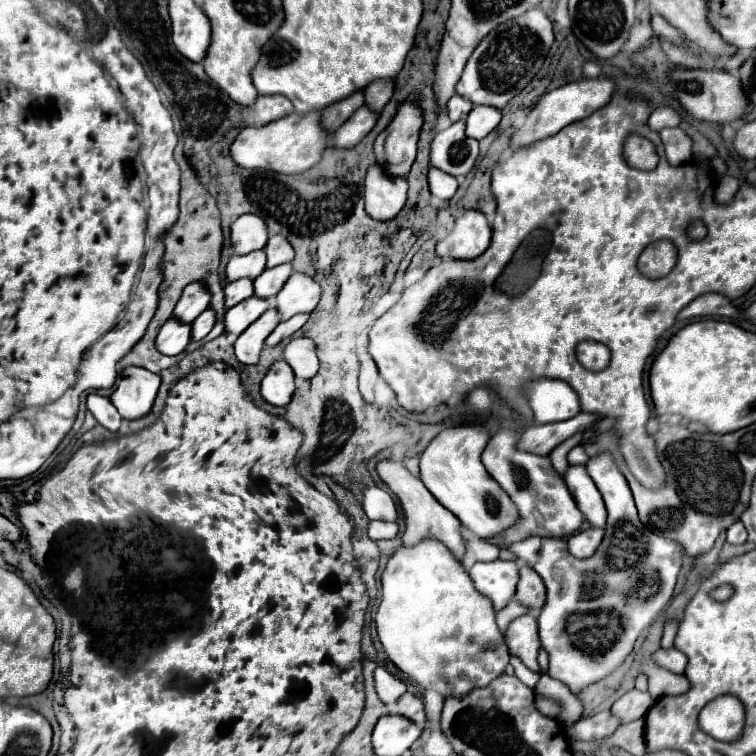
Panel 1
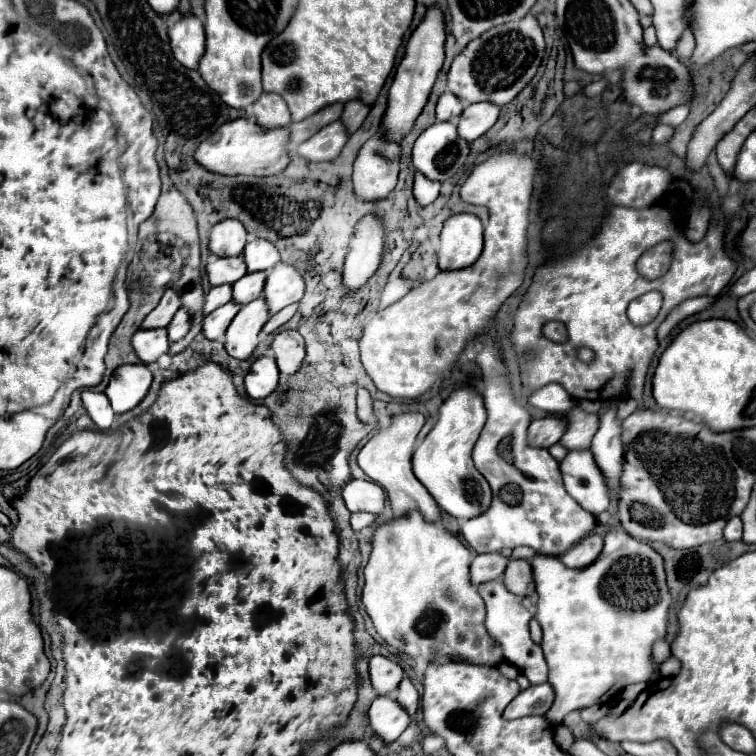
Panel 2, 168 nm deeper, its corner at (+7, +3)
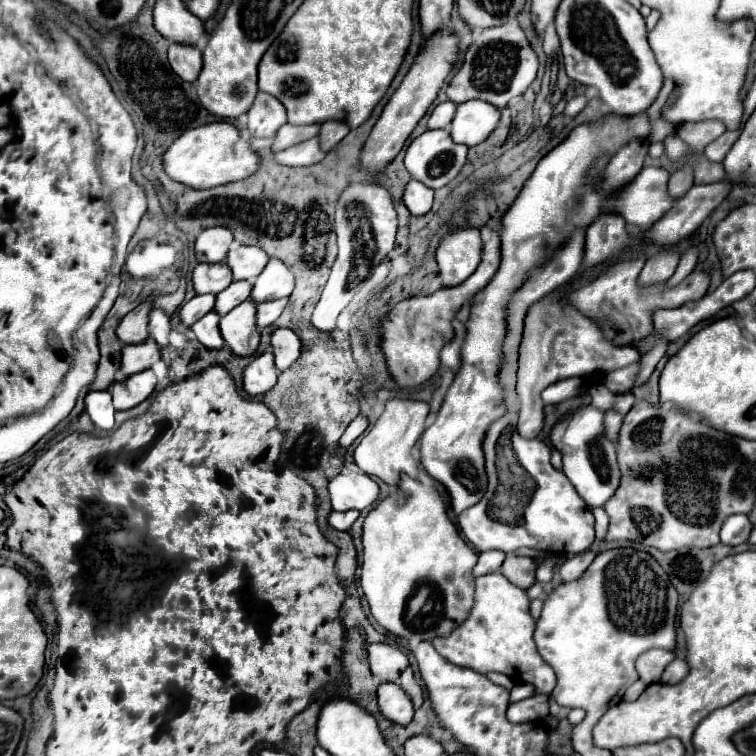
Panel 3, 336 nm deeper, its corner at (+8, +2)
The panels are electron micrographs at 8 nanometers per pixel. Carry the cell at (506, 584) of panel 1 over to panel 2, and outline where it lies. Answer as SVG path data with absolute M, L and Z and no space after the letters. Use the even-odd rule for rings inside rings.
M484 553L484 555L476 555L472 565L470 565L470 575L472 575L472 583L480 585L484 581L492 581L496 577L500 577L504 573L508 565L508 557L504 557L502 553Z

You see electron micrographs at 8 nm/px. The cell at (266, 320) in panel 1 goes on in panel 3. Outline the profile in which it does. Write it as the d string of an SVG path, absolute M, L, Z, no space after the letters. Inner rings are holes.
M251 300L241 302L219 322L221 336L237 356L251 356L259 346L259 328L255 322L257 306Z

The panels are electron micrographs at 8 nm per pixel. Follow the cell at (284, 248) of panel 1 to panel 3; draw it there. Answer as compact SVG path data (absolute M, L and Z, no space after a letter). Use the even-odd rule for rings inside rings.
M237 246L231 248L227 256L227 264L233 270L233 280L255 280L267 262L269 256L259 246Z

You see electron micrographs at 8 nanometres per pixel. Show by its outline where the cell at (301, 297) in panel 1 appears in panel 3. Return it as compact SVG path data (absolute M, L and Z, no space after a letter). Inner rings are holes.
M271 258L265 270L257 276L251 298L255 304L261 304L265 300L287 298L293 288L295 288L295 276L291 274L291 270L281 260Z

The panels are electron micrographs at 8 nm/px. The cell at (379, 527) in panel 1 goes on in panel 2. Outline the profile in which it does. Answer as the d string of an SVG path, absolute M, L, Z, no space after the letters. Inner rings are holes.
M360 511L360 513L352 513L352 515L350 515L350 525L352 525L354 531L360 531L360 529L372 525L372 523L374 523L374 515L372 515L372 513Z

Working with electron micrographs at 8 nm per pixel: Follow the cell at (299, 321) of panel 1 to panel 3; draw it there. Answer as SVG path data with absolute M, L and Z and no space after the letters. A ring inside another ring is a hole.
M279 298L279 300L271 300L271 302L261 302L257 304L257 326L263 330L267 326L271 326L281 312L287 306L287 298Z

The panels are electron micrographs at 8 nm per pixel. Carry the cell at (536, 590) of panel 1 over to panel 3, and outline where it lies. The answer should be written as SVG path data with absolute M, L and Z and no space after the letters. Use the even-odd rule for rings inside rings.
M507 556L501 566L501 574L521 590L527 590L535 584L535 570L537 570L535 560L523 556Z

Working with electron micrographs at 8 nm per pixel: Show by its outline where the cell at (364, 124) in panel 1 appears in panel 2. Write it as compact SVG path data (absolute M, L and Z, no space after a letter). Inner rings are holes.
M340 121L326 125L316 135L312 135L308 141L304 141L296 153L304 157L306 161L332 161L338 157L340 149L346 145L348 135L344 135L344 125Z

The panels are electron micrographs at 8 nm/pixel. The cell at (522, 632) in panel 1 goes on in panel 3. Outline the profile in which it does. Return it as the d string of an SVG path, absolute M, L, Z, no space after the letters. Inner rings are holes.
M501 572L475 578L475 606L471 616L457 626L447 638L435 638L433 646L443 658L457 666L471 668L479 674L501 672L515 682L529 682L539 694L551 694L555 672L543 662L533 642L535 620L529 614L527 594L513 586Z

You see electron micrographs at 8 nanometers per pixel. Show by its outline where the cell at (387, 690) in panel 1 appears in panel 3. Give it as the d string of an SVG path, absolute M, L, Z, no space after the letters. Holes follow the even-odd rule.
M371 644L369 666L371 666L373 676L379 678L379 682L397 682L401 672L409 666L409 660L403 652L387 644Z

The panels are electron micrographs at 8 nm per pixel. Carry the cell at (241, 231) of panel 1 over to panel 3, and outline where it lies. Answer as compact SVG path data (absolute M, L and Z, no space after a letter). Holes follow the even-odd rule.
M225 226L203 230L195 242L197 260L199 262L223 262L227 258L227 250L231 242L233 242L233 234Z

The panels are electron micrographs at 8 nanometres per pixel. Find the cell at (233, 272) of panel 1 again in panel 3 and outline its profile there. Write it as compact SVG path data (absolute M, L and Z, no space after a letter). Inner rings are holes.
M225 262L197 264L193 270L193 286L197 294L219 294L233 282Z

